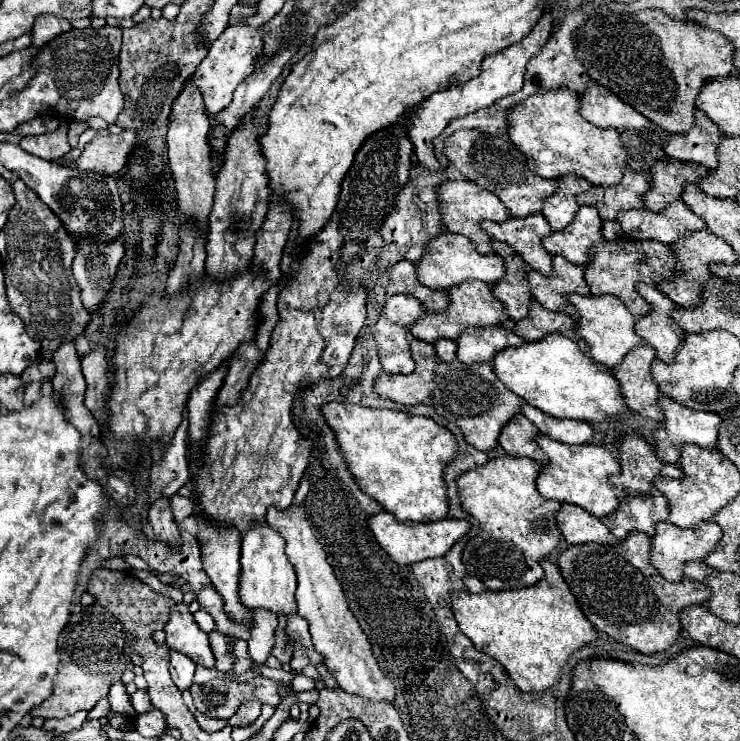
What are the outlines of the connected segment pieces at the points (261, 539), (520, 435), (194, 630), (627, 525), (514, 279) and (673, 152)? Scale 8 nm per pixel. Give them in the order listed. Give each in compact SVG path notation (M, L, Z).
M268 521L256 523L242 535L242 575L240 575L240 599L246 607L266 607L276 615L296 613L296 573L288 555L284 555L284 537L270 527Z
M518 413L500 433L500 445L512 457L530 457L542 465L548 465L548 455L540 451L536 437L536 425L530 423L522 413Z
M176 603L172 607L164 633L170 649L182 651L190 659L194 659L198 665L214 667L214 655L208 643L208 633L196 627L196 621L188 611L186 603Z
M654 491L654 495L630 495L612 515L608 515L608 519L602 519L602 523L618 541L624 541L632 531L642 531L652 537L654 525L668 521L668 515L668 499L660 491Z
M494 241L492 247L496 247L494 251L504 259L508 267L508 275L492 287L492 293L506 305L508 315L514 321L520 321L528 315L530 303L534 301L528 283L528 265L524 263L524 259L520 259L520 255L516 255L516 251L510 245Z
M696 111L696 125L686 135L672 135L666 143L664 151L682 163L698 163L708 169L718 167L716 159L716 147L720 145L720 139L724 133L720 127L712 125L712 119L708 119L702 111Z

